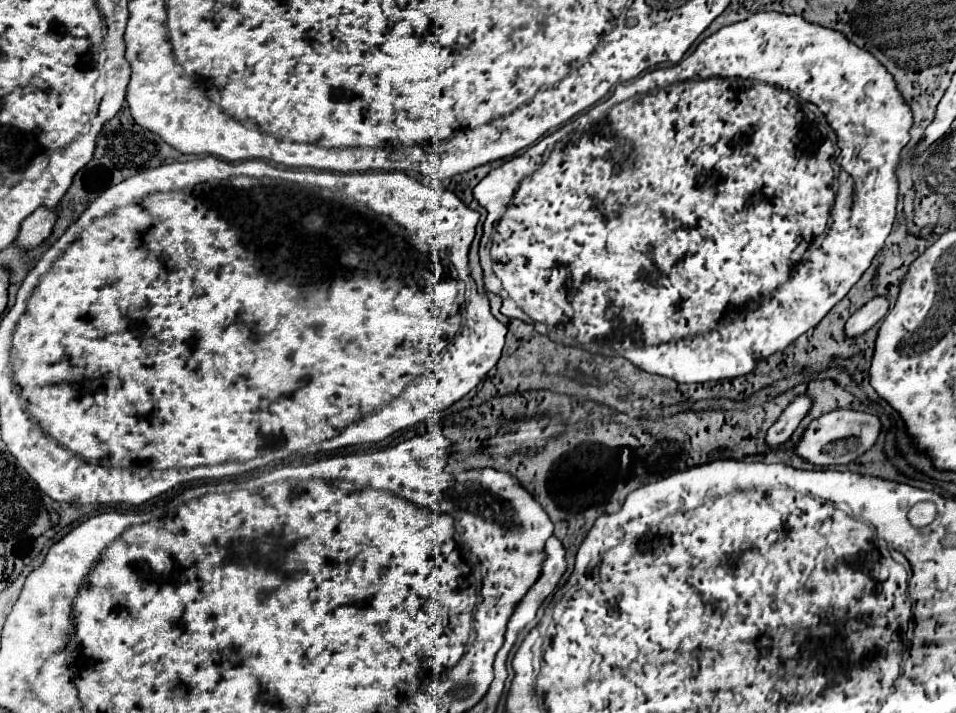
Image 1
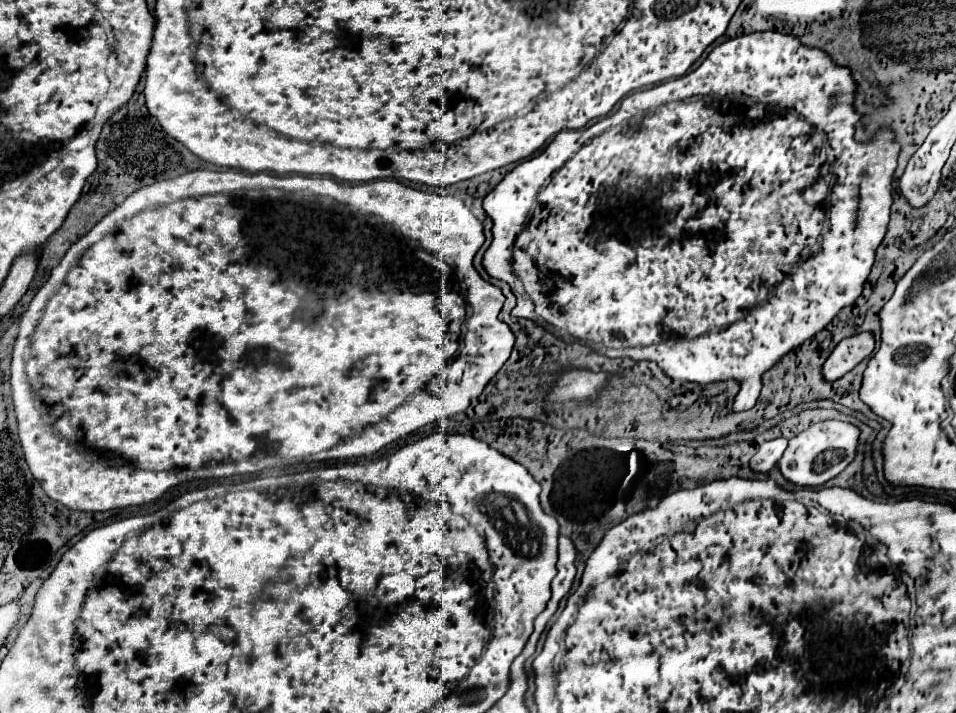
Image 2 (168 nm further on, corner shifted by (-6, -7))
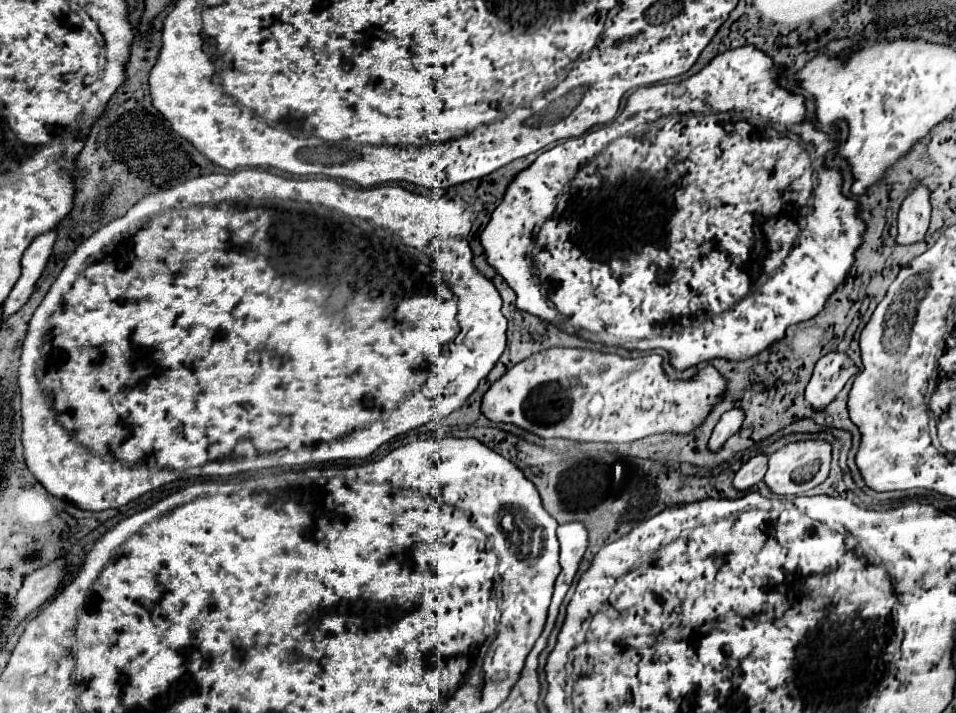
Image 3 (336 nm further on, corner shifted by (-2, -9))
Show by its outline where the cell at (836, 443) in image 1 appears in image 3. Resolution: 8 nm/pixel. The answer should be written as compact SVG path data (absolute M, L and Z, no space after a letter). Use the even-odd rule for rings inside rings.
M826 440L790 442L770 456L770 466L768 466L764 480L774 494L796 496L796 494L802 494L802 492L812 490L818 484L822 484L830 474L830 462L832 462L832 444L830 442L826 442Z

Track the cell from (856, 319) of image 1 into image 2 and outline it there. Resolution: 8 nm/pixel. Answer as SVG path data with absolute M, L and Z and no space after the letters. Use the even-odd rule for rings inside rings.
M870 332L854 334L850 338L844 338L828 356L828 360L822 366L822 376L828 382L840 380L844 374L848 374L854 366L858 366L866 356L870 356L874 350L874 336Z

